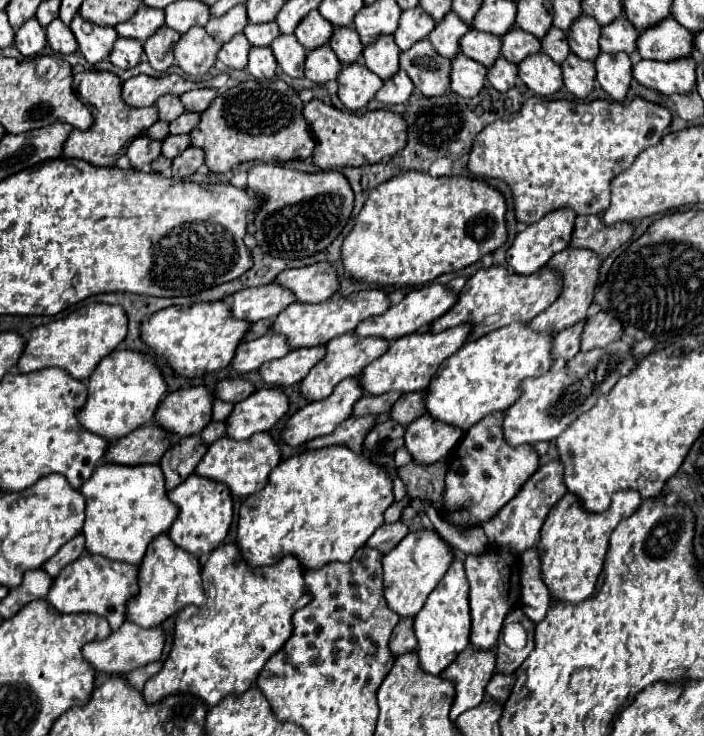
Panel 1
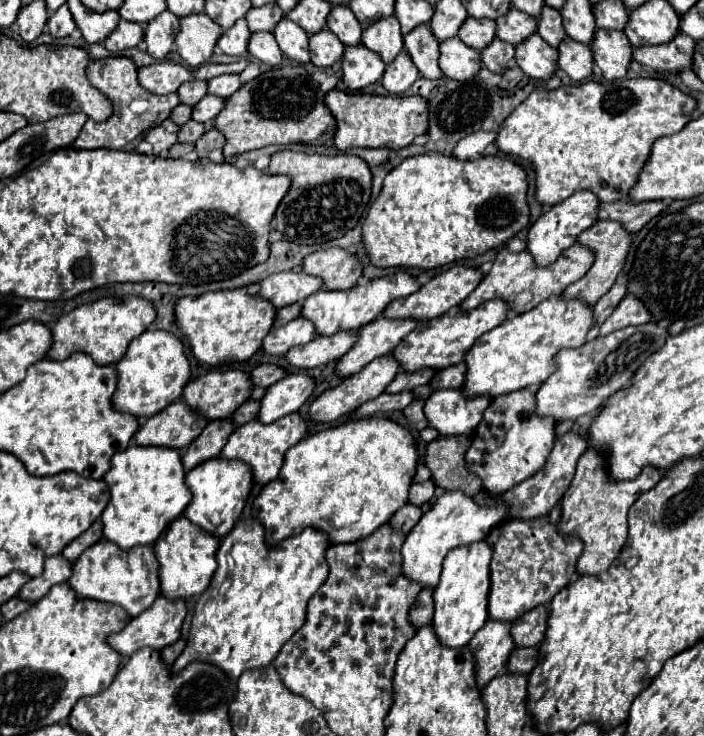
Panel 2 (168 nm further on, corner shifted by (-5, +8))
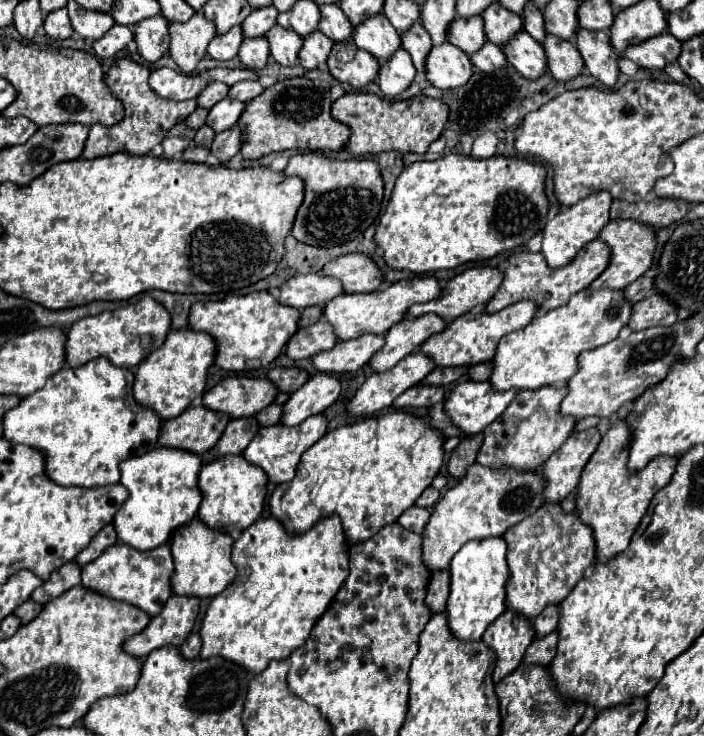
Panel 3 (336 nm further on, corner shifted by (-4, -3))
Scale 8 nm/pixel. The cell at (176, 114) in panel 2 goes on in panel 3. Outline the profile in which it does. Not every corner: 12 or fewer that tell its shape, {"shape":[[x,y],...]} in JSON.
{"shape":[[198,109],[186,119],[192,129],[206,123],[208,109]]}

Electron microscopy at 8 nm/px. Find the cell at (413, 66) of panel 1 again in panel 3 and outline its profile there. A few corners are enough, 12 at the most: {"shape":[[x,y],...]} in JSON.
{"shape":[[422,23],[402,35],[416,71],[424,73],[424,61],[432,39]]}

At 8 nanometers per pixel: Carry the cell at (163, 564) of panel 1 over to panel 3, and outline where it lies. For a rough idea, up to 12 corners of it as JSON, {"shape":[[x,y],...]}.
{"shape":[[194,517],[170,539],[176,595],[234,581],[232,543]]}

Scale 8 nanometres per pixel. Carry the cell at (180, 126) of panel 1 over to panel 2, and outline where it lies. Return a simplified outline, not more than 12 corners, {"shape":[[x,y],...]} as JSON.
{"shape":[[205,96],[191,118],[209,124],[223,108],[223,98]]}

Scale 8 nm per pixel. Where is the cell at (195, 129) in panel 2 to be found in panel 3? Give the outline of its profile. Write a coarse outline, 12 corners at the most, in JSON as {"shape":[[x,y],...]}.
{"shape":[[204,125],[198,129],[194,143],[210,147],[214,141],[212,127]]}

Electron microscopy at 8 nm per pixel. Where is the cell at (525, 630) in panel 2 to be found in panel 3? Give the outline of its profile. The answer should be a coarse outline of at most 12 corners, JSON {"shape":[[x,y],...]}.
{"shape":[[558,605],[546,607],[536,619],[536,637],[558,625]]}

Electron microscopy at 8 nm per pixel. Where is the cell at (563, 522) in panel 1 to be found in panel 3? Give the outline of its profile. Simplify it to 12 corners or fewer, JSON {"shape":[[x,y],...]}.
{"shape":[[626,417],[584,467],[576,511],[596,561],[628,547],[678,457],[626,467]]}

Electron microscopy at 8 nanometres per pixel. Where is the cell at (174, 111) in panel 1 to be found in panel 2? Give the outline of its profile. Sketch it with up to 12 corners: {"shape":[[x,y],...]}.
{"shape":[[185,82],[179,86],[179,100],[187,106],[207,94],[205,82]]}

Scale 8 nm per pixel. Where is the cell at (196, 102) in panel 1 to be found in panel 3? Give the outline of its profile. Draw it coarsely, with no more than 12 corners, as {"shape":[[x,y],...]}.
{"shape":[[240,81],[228,97],[248,103],[266,87],[258,81]]}

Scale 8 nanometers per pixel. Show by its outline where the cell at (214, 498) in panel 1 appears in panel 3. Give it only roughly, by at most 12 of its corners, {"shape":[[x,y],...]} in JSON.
{"shape":[[244,455],[200,471],[198,517],[242,533],[264,511],[268,477]]}

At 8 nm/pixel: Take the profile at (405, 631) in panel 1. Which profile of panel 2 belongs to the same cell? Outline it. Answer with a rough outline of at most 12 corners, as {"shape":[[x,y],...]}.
{"shape":[[421,590],[411,606],[409,620],[415,628],[431,624],[431,592]]}

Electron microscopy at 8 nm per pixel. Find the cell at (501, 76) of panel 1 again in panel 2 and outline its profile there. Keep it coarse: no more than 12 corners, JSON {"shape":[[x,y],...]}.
{"shape":[[495,38],[481,60],[491,72],[513,66],[515,48]]}

